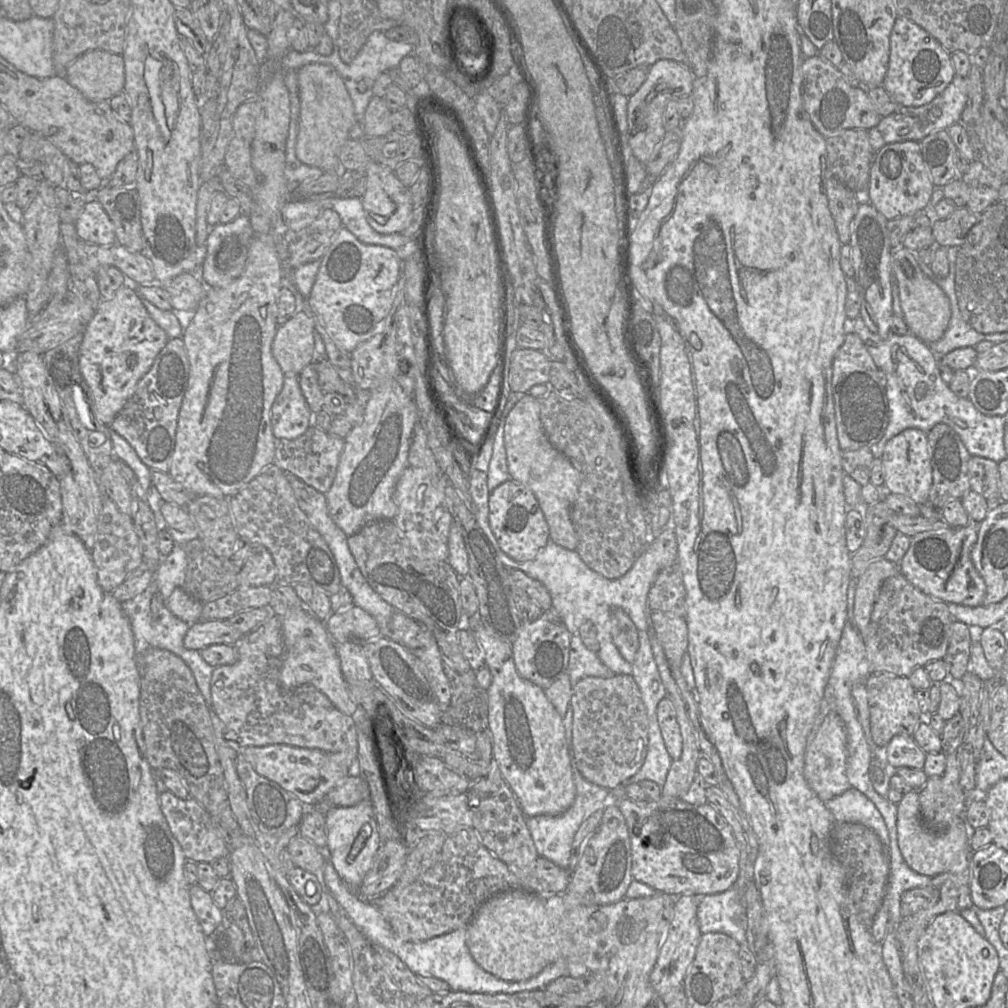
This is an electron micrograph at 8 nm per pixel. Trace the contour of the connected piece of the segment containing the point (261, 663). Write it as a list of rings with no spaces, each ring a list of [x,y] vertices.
[[[273,614],[255,630],[244,634],[233,646],[238,654],[237,661],[231,665],[214,667],[211,678],[211,709],[224,725],[225,739],[236,742],[239,749],[274,744],[317,749],[332,754],[334,761],[349,765],[353,773],[358,751],[358,718],[343,714],[322,692],[311,685],[285,689],[281,684],[281,666],[285,655],[282,619]]]

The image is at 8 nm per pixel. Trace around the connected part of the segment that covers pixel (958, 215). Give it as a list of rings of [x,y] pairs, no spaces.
[[[958,207],[949,218],[936,219],[932,224],[936,243],[940,246],[960,247],[980,217],[981,213],[974,213],[966,207]]]

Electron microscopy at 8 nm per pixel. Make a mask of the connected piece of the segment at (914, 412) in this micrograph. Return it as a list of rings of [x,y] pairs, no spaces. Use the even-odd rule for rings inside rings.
[[[859,316],[845,321],[845,331],[860,334],[864,339],[865,347],[873,361],[880,368],[887,379],[887,397],[889,401],[890,421],[882,439],[870,448],[875,458],[881,458],[885,444],[895,435],[905,429],[916,428],[924,433],[929,432],[936,424],[944,423],[950,426],[960,437],[971,456],[979,456],[997,463],[1007,458],[1004,446],[1004,416],[988,416],[979,412],[968,398],[958,397],[946,384],[939,370],[939,362],[935,353],[928,345],[914,335],[890,334],[887,338],[872,333]]]

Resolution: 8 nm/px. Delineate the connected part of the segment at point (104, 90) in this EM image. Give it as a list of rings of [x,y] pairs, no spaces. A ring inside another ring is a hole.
[[[88,51],[67,67],[64,78],[88,100],[108,102],[124,91],[124,60],[121,54]]]

